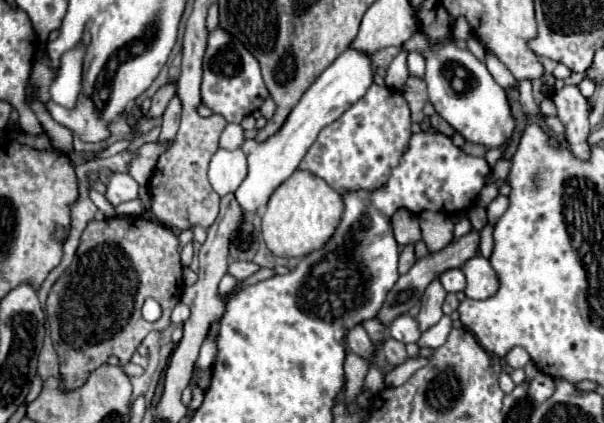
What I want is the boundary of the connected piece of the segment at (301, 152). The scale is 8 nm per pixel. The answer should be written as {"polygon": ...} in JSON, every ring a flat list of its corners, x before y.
{"polygon":[[346,49,302,95,302,99,290,111,288,119,284,121,280,131,276,131,276,135,264,141,245,139,242,151,248,157,248,175,234,191,242,211,258,213,268,203,270,195,298,169,298,163,306,155,308,147,312,147,318,133,326,125,334,123,348,107,352,107,352,103,356,103,366,93,366,89,372,85,372,73,374,69,368,55,354,49]]}

